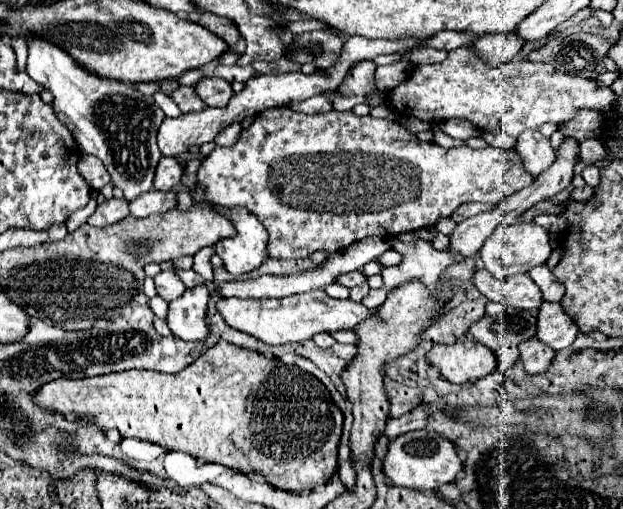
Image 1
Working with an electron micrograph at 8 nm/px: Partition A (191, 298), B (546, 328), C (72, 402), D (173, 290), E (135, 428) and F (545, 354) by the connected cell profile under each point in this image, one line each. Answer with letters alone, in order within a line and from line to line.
A
B
C E
D
F

